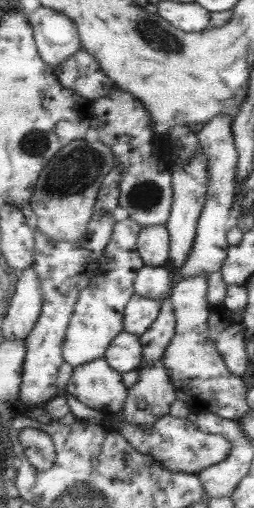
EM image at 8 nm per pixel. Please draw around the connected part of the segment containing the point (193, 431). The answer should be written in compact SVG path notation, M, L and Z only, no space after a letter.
M168 413L158 417L152 426L146 426L146 428L132 422L120 421L119 416L109 415L109 418L113 426L120 427L120 433L136 451L150 455L154 461L158 461L163 473L165 469L168 469L174 474L197 475L207 467L224 461L232 450L232 443L228 439L222 435L200 430L189 417L174 417Z

